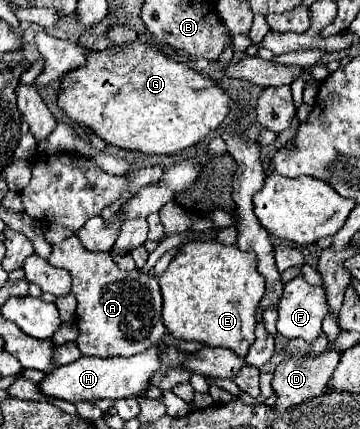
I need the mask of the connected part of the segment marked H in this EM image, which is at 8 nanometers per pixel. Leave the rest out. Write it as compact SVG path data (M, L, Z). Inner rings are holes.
M156 346L154 350L146 350L128 358L98 358L98 356L82 356L76 362L56 366L52 372L44 376L38 384L40 392L48 398L58 398L66 402L80 402L80 400L100 400L100 398L136 398L150 386L150 376L160 368L160 354L166 346Z

